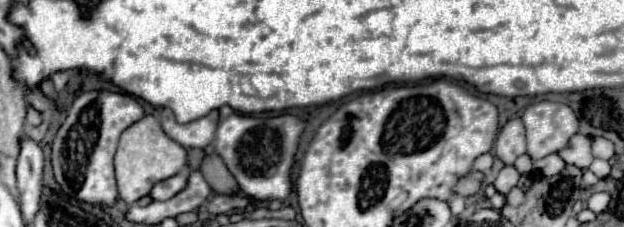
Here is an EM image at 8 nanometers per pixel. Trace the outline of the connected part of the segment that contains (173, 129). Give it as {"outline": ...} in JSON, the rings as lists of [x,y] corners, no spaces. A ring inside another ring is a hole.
{"outline":[[[164,108],[160,112],[160,124],[166,136],[170,136],[174,142],[178,142],[184,148],[206,148],[216,132],[218,126],[218,112],[212,112],[204,118],[198,118],[196,122],[178,124],[174,114]]]}

